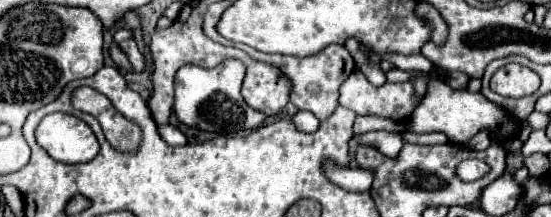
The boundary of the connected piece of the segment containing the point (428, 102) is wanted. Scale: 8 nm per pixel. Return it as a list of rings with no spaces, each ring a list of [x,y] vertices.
[[[430,73],[426,79],[428,79],[428,91],[426,91],[422,103],[416,107],[412,119],[408,121],[406,131],[410,131],[410,133],[440,131],[452,143],[458,143],[458,145],[466,145],[480,129],[490,131],[496,139],[508,139],[518,133],[518,121],[514,121],[502,107],[494,105],[492,101],[486,101],[486,97],[482,97],[482,93],[456,91],[456,89],[448,87],[444,81],[436,79],[434,73]]]

